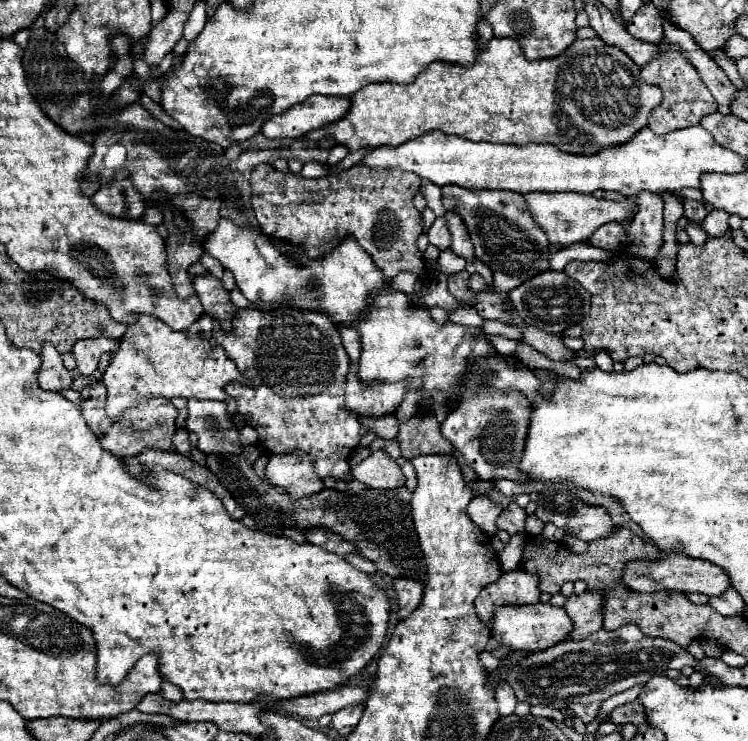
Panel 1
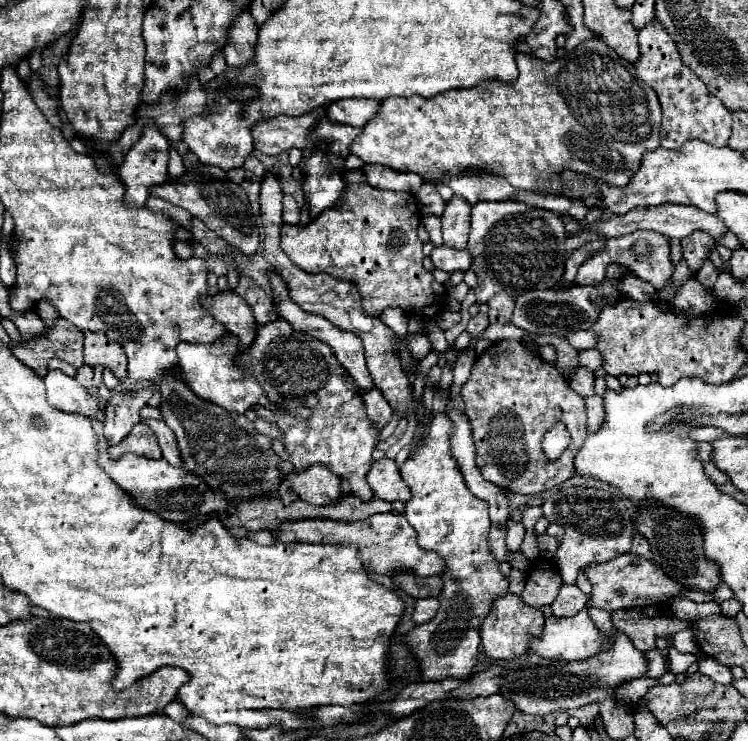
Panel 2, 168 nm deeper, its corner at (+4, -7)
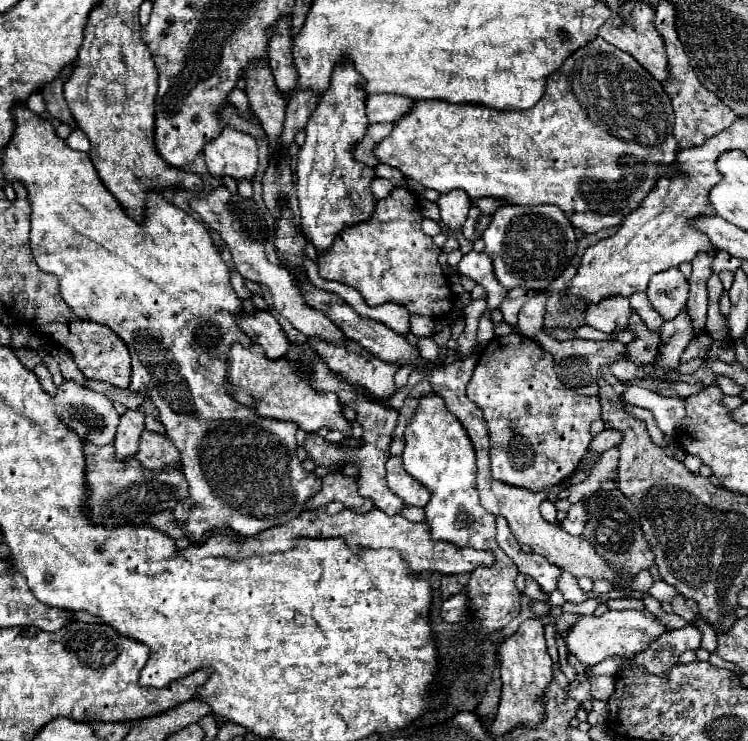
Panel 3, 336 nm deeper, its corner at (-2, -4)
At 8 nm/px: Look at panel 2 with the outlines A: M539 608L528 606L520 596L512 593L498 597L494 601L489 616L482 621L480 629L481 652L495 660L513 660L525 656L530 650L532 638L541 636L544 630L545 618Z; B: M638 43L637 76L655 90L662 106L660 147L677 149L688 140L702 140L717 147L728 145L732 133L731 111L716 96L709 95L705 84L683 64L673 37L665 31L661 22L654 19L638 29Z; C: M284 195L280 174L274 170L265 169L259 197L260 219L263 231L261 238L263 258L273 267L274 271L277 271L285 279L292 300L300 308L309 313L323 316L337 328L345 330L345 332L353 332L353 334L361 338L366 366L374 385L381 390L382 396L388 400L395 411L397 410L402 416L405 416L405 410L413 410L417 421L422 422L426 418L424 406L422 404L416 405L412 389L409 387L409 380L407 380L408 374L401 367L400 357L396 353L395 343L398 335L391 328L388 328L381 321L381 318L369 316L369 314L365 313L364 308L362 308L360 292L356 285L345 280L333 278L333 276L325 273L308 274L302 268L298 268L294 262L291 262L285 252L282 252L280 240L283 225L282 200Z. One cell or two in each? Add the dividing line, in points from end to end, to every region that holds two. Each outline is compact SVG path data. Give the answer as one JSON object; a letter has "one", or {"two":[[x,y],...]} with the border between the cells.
{"A":"one","B":"one","C":"one"}

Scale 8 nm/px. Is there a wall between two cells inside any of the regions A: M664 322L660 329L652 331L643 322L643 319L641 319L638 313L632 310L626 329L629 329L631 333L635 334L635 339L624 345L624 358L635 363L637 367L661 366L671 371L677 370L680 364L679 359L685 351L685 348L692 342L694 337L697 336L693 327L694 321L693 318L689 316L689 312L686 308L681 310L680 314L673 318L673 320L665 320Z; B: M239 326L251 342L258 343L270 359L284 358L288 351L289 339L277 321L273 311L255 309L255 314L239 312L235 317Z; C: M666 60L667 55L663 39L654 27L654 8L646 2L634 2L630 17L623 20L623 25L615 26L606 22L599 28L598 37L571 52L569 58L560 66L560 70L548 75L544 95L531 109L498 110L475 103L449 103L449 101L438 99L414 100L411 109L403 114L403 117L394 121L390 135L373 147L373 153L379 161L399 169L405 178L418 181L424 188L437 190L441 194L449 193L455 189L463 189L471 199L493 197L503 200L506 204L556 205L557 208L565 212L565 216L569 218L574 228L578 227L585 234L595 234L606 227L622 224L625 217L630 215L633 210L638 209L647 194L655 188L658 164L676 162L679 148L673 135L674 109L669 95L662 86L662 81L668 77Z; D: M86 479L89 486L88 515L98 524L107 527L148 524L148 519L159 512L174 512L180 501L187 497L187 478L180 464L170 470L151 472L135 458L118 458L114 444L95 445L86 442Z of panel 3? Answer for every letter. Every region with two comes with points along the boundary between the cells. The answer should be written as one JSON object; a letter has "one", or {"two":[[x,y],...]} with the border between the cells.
{"A":{"two":[[660,329],[658,347],[656,365]]},"B":"one","C":{"two":[[598,36],[628,52],[651,75],[661,82]]},"D":"one"}

